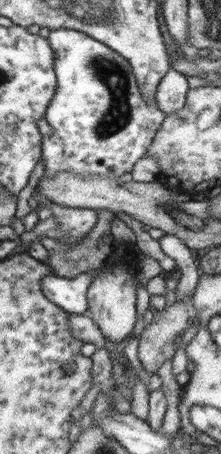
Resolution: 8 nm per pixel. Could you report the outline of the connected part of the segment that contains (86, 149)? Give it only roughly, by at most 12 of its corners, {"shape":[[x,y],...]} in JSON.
{"shape":[[51,30],[46,176],[120,178],[166,117],[130,63]]}

